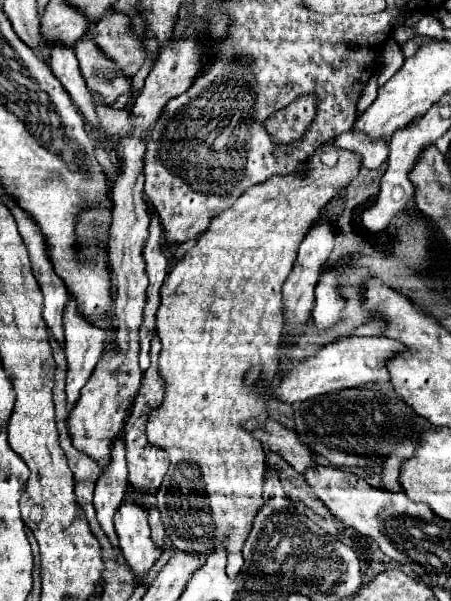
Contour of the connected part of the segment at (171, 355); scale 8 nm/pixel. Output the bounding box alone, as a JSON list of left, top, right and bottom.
[147,144,361,572]

